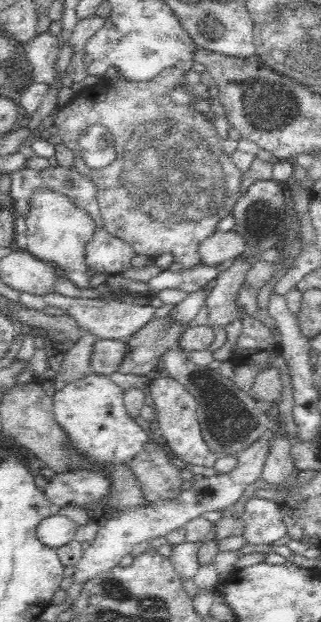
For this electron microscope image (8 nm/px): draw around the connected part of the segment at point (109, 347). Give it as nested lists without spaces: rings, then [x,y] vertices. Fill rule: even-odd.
[[[98,339],[91,356],[91,371],[103,376],[117,372],[127,354],[126,342],[113,339]]]

